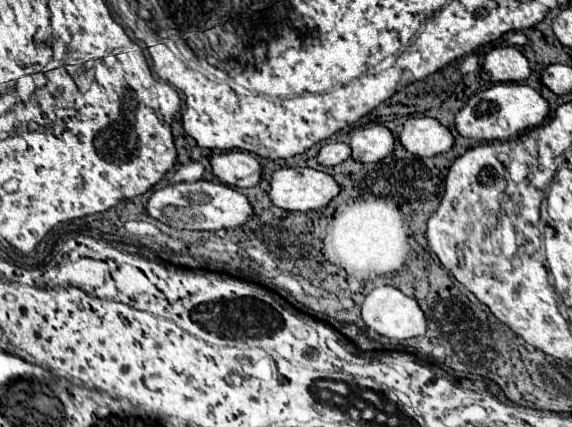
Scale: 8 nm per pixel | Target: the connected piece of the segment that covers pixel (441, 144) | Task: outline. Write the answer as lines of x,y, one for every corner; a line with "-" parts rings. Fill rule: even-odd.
432,117
406,119
400,141
410,153
418,157
434,157
438,153
450,151
454,145
454,137
448,127

